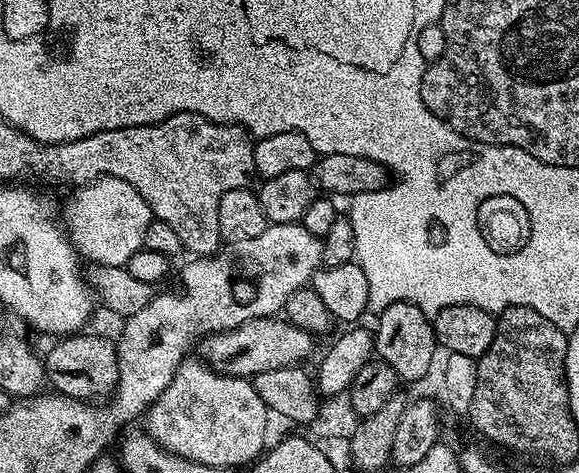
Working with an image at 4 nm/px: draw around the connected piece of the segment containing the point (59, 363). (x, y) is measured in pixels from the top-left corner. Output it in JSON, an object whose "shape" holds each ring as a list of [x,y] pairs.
{"shape":[[[76,333],[60,338],[45,355],[45,379],[60,395],[71,399],[99,401],[110,396],[119,383],[119,352],[103,335]]]}

